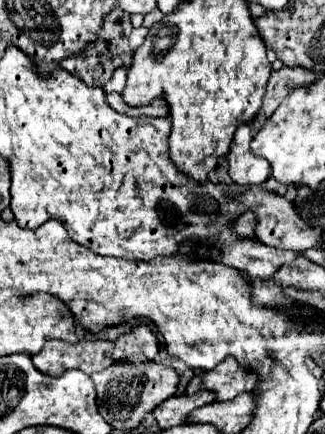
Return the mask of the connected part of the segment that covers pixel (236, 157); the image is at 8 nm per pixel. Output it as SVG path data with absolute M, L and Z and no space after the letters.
M241 125L235 131L231 141L231 151L227 155L229 161L229 175L237 185L253 187L261 185L269 179L269 165L261 157L251 157L251 129L249 125Z

